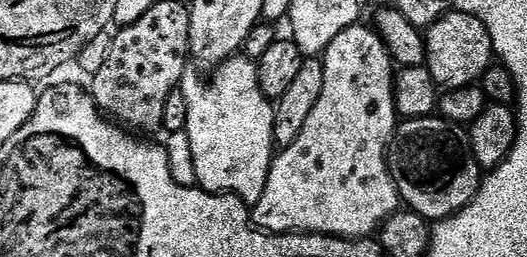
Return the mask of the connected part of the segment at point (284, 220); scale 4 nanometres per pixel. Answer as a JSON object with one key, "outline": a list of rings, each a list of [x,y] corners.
{"outline":[[[364,26],[338,33],[324,50],[326,81],[322,97],[318,97],[318,105],[314,105],[294,145],[283,148],[273,158],[266,189],[251,208],[250,218],[259,230],[274,235],[307,233],[362,239],[375,236],[381,225],[401,210],[402,200],[388,169],[388,152],[398,122],[392,54],[380,40],[380,34],[371,26]]]}

